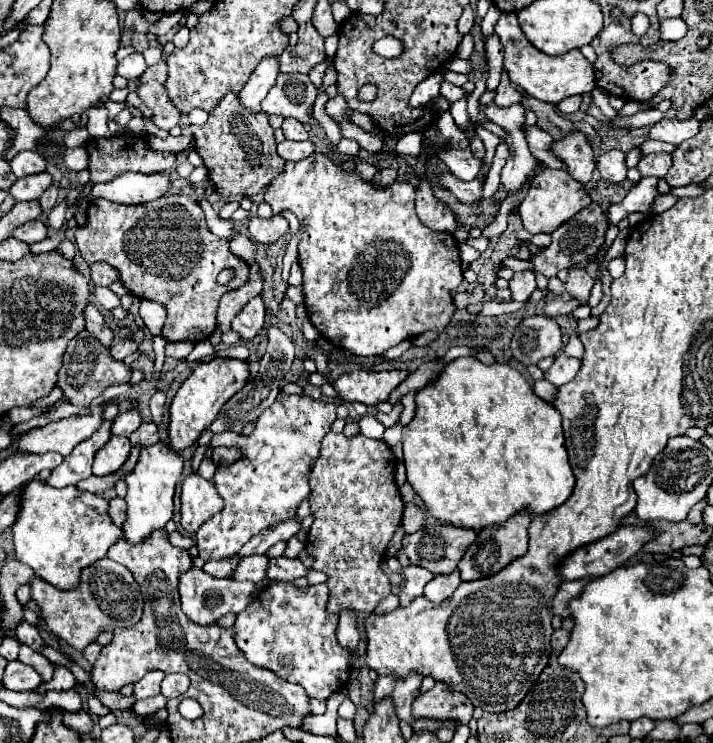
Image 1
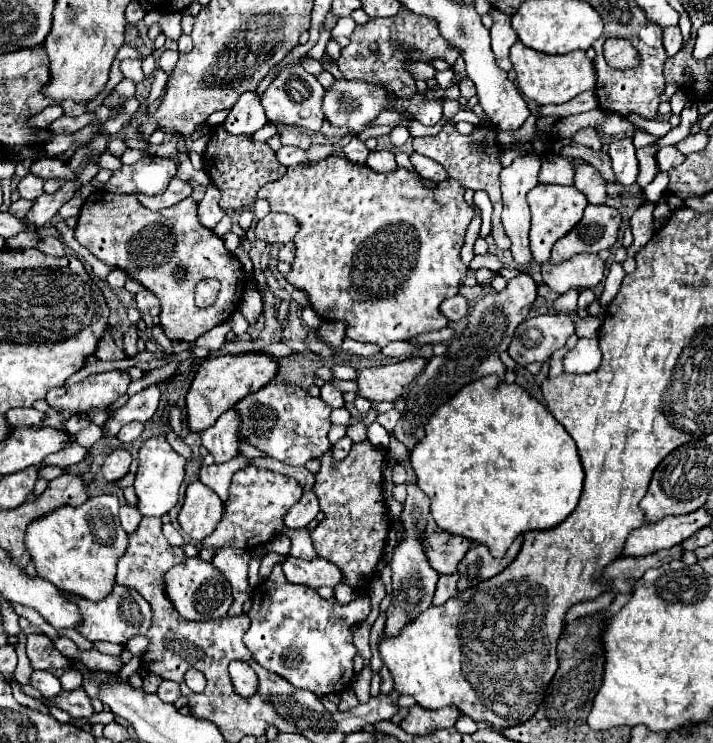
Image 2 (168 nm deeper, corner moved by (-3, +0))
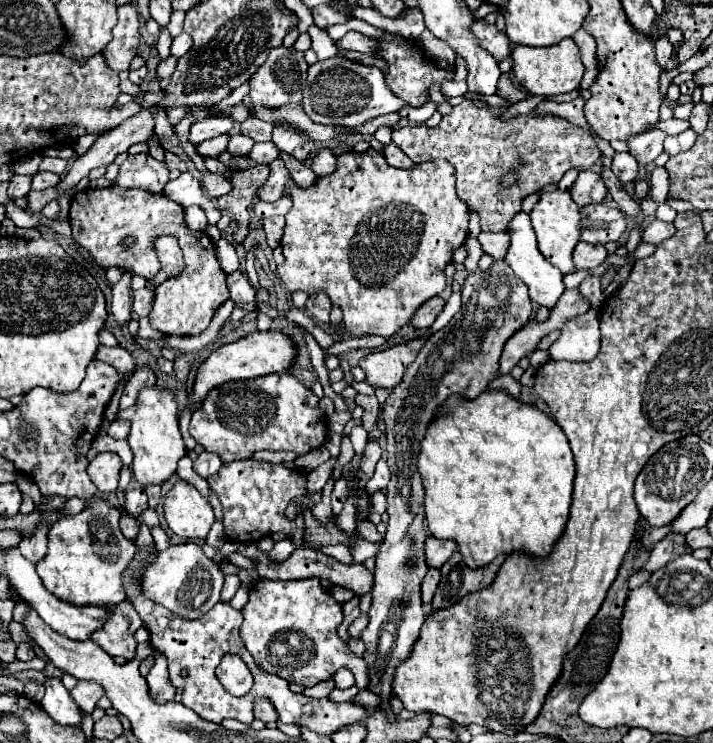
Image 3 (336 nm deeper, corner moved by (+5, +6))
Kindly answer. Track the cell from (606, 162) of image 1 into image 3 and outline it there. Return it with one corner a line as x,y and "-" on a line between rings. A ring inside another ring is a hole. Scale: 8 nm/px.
617,153
613,159
613,173
619,177
621,183
631,183
637,179
639,165
631,153

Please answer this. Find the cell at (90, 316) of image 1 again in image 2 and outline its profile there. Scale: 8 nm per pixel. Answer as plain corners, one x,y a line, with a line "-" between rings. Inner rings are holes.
105,329
105,333
101,335
99,343
97,343
97,351
95,355
101,359
101,361
115,361
115,359
125,359
125,351
119,349
111,337
111,331

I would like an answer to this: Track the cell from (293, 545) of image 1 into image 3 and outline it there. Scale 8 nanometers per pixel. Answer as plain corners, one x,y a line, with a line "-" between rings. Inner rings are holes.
261,579
255,587
251,587
249,603
241,609
241,613
245,619
241,625
241,639
263,671
279,675
289,683
313,687
331,679
337,669
347,667
355,673
357,687
367,687
367,663
349,651
345,641
339,639
337,627
343,621
341,603
337,603
333,595
321,587
321,579

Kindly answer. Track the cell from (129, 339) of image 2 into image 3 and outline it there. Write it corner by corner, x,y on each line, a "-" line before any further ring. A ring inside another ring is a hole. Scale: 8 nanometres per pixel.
125,271
119,283
113,287
113,301
111,301
111,311
117,319
117,323
129,321
131,319
131,271

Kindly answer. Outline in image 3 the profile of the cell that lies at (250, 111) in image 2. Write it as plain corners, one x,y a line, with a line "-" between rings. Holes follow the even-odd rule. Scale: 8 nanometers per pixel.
209,117
205,121
197,121
189,129
189,143
199,145
205,139
213,139
223,133
229,133
233,127
235,127
233,119
227,119
227,117

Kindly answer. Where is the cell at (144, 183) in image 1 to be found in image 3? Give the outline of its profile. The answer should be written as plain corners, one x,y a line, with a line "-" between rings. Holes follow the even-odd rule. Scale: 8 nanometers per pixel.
181,173
177,179
169,181
165,185
165,191
163,191
171,201
179,203
183,209
191,207
191,205
199,205
205,215
209,225
215,225
219,219
221,219
221,211
215,207
215,203
203,193
203,187
201,187
201,179
191,175
191,173

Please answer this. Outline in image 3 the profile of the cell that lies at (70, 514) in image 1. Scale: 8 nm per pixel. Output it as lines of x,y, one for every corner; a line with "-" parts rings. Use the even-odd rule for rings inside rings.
97,501
87,505
79,515
67,515
53,523
49,529
49,551
47,557
37,563
37,575
41,577
45,589
55,593
57,599
71,603
71,605
117,605
121,601
127,601
125,589
123,589
123,573
133,561
137,547
133,541
125,539
119,529
119,517
121,511
115,507
109,507
105,501

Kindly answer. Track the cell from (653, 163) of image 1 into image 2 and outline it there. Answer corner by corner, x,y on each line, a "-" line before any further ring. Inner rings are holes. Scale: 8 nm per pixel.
669,145
669,147
659,149
657,155
655,155
655,159
657,159
657,167
659,167
659,171
669,171
669,169
677,167
677,165
685,159
685,155
679,153
673,145

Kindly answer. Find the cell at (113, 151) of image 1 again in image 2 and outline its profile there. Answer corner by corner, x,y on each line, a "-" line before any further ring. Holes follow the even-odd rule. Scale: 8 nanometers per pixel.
165,157
141,159
135,165
123,165
121,169
113,171
111,179
105,183
105,191
157,195
165,191
169,179
175,177
175,171
177,171
175,159

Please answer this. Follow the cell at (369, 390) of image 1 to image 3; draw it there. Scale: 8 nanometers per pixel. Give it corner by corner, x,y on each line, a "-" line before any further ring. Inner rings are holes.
427,337
411,339
401,345
393,345
389,349
371,353
359,361
359,367
367,371
367,383
373,387
385,387
393,389
401,383
401,377
411,361
415,361
421,345
427,341

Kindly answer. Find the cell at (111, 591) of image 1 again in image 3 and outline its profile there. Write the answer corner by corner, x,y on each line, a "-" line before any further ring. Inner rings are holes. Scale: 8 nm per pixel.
125,601
115,605
113,613
109,613
109,621
105,623
105,627
95,631
91,639
111,657
133,659
135,647
137,647
137,641
133,635
141,625
143,621
133,609
133,605

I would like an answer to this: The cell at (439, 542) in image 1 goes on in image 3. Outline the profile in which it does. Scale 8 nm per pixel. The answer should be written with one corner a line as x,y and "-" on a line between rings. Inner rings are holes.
427,537
425,541
425,559
429,567
439,569
455,551
457,551
457,545
453,541
441,541
435,537

